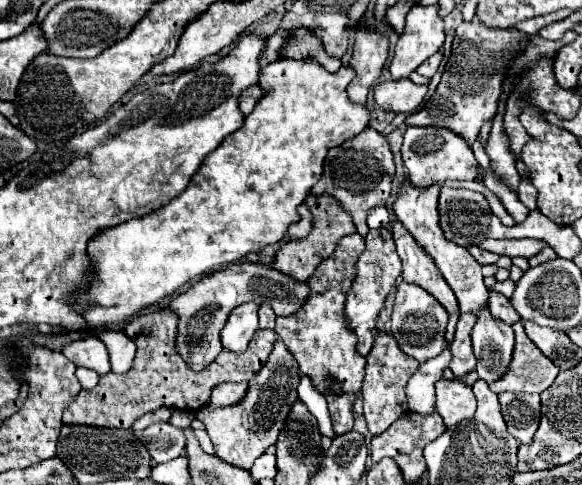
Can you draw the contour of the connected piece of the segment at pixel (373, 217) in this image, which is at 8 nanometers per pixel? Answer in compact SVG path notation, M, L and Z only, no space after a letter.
M376 206L368 212L368 226L370 228L380 228L388 226L388 210L384 206Z

